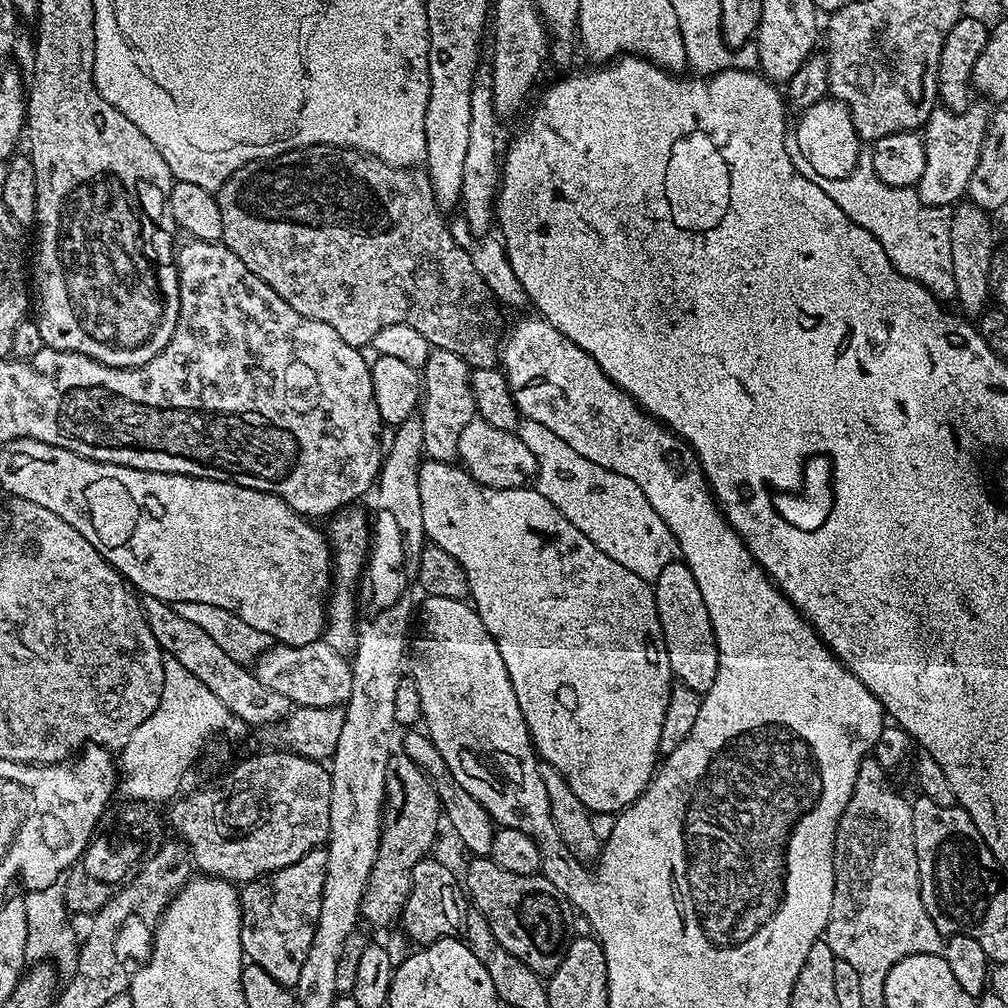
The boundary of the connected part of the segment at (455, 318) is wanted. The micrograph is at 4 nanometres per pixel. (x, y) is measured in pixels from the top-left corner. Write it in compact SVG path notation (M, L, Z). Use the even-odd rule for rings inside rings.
M322 144L306 145L301 148L290 149L268 160L255 160L232 175L229 180L215 193L218 210L222 210L222 242L250 270L250 274L258 274L282 302L294 306L298 314L306 318L314 318L318 322L326 322L350 346L361 350L371 345L374 334L382 330L382 326L414 326L422 338L433 348L450 350L450 354L458 354L468 363L469 369L497 367L502 351L502 328L500 332L501 309L494 303L492 292L486 286L482 274L474 268L471 251L463 248L452 237L450 229L444 225L444 218L440 214L441 207L436 203L436 196L432 193L432 183L428 180L428 173L423 167L415 166L397 168L382 161L377 156L365 155L358 149L345 147L328 147Z

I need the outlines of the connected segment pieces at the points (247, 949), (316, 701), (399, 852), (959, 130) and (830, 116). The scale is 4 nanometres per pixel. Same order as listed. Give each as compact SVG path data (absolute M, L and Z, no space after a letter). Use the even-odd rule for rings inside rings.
M323 847L315 848L298 858L298 862L247 881L239 889L240 941L245 957L290 989L295 989L306 954L310 954L310 942L314 942L318 914L322 910L327 861L327 851Z
M318 639L306 646L290 646L277 643L260 655L254 662L254 671L262 686L270 686L270 690L278 690L278 694L286 694L293 705L301 708L310 706L330 706L335 708L347 704L352 693L352 665Z
M403 750L393 751L390 762L386 762L384 822L380 829L378 858L374 858L374 870L370 870L360 903L363 923L384 928L401 919L404 903L412 889L414 866L433 851L441 814L439 796L430 778Z
M943 106L933 108L928 123L922 129L926 146L926 170L922 170L920 175L918 191L924 204L948 208L967 193L968 183L982 154L982 142L989 119L989 113L984 113L976 106L970 106L964 112L951 112Z
M825 98L814 102L814 106L803 109L799 113L800 121L796 124L796 144L794 140L794 148L798 153L800 151L799 159L805 160L808 163L807 171L811 173L813 177L821 176L822 178L846 178L851 176L852 171L856 169L857 164L862 159L862 153L860 153L860 147L862 147L862 141L860 135L854 130L854 122L850 118L850 110L844 105L842 100L834 100L831 98Z

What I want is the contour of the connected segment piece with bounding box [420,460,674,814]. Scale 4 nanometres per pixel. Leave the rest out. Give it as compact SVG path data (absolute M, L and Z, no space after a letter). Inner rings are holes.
M428 460L420 465L420 497L422 526L426 529L427 537L451 552L454 558L458 558L458 566L466 570L471 603L482 618L482 626L486 626L486 630L494 638L498 654L502 654L502 662L506 662L506 674L510 674L518 706L524 715L528 733L532 736L532 746L539 759L554 766L554 770L558 770L558 774L566 778L570 790L578 794L578 802L582 802L582 806L586 806L589 812L623 812L647 790L658 767L656 756L661 755L662 718L666 718L666 702L670 698L674 680L670 670L670 658L666 658L666 642L658 618L653 585L638 578L634 570L626 570L626 566L618 566L614 558L602 554L602 550L598 550L598 546L594 546L594 542L590 542L590 538L586 538L586 534L582 534L582 530L578 530L574 522L567 520L554 505L546 502L546 498L542 498L542 494L536 491L535 487L482 486L470 473L465 472L463 467L449 464L446 460Z

